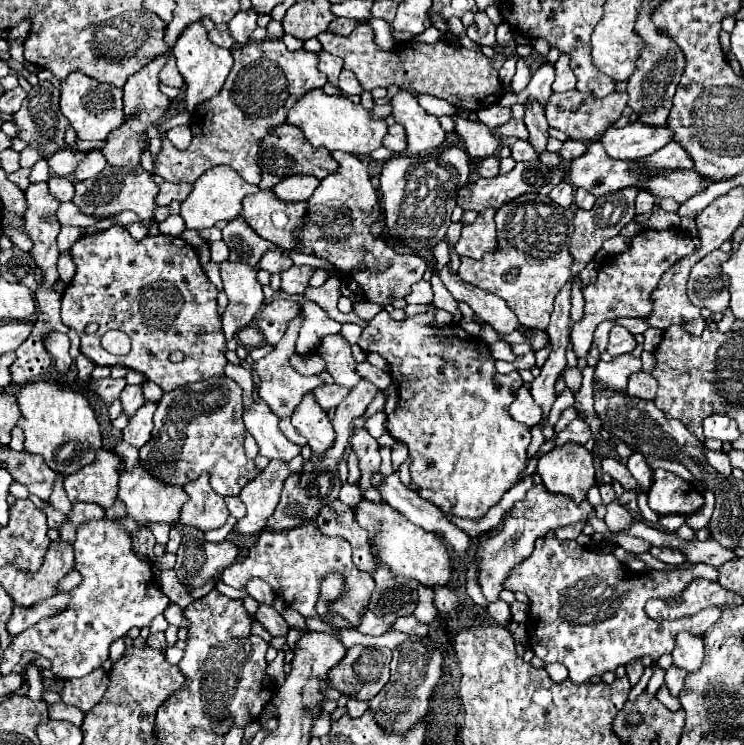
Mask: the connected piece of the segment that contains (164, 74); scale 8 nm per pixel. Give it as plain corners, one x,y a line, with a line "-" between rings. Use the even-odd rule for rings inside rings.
169,56
167,60
169,60
169,62
165,62
163,70
159,72
159,80
161,80
161,84
165,84
165,86
181,88
181,86
185,84
185,80
183,80
183,76
179,74
179,70
177,70
177,66
175,66
173,56

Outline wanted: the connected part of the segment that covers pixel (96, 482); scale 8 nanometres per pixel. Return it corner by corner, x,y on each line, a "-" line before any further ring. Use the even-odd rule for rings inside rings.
105,448
95,450
95,462
65,476
65,492
71,502
95,502
109,508
117,498
117,466
121,458

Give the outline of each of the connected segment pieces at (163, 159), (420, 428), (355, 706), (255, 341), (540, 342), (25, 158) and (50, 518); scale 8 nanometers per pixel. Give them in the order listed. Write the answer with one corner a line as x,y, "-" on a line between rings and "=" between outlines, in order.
283,40
251,42
243,48
233,48
233,68
221,92
193,110
193,140
189,148
177,150
169,138
163,138
161,152
153,158
155,174
169,182
193,184
211,166
233,166
243,180
259,182
261,172
255,162
261,148
261,136
271,128
281,126
289,108
309,90
325,86
325,74
317,70
317,54
307,50
289,52
=
379,312
379,314
369,322
369,326
363,330
363,334
361,334
361,338
359,338
357,344
359,344
361,350
365,350
365,352
371,350
371,352
381,354
381,356
387,360
387,364
389,364
389,372
391,372
393,380
397,382
399,402
397,402
395,410
387,416
385,426
387,426
387,432
389,432
395,440
403,442
403,444
409,448
409,456
411,456
411,466
409,466
409,470
411,470
411,480
419,486
419,494
421,494
425,500
429,500
429,502
433,502
435,506
439,506
445,514
461,516
461,518
469,518
469,520
477,520
477,518
481,518
481,516
485,516
487,510
489,510
491,506
495,506
495,504
501,500
501,496
503,496
509,488
513,488
513,486
519,482
521,472
527,468
525,452
527,452
527,446
529,446
529,442
531,442
531,432
529,432
529,428
527,428
525,424
515,422
515,420
509,416
509,406
511,406
511,402
515,400
517,390
523,386
523,378
519,376
519,372
499,374
499,372
495,370
495,358
493,358
493,354
491,354
491,350
489,350
489,344
483,342
483,338
471,336
471,334
467,334
461,326
455,326
455,324
451,324
451,326
441,326
441,328
431,326
431,324
435,324
435,318
433,318
431,312
427,312
427,314
417,314
417,316
413,316
413,318
405,318
405,320
399,320
399,322
393,320
387,312
=
349,698
349,702
347,702
349,716
363,716
367,708
369,708
369,702
363,702
363,700
357,700
357,698
=
245,326
239,334
237,334
237,340
241,346
245,346
247,350
251,348
257,348
263,344
263,338
261,338
261,332
257,328
251,328
251,326
=
529,328
529,332
525,332
523,336
529,340
533,352
537,352
537,350
549,346
549,338
547,338
547,334
545,334
543,330
533,330
533,328
=
29,144
23,152
21,152
21,166
23,168
31,168
37,160
41,160
43,156
41,156
41,152
39,152
39,148
37,148
37,144
=
47,502
47,506
43,508
43,512
45,512
45,516
47,516
47,526
49,528
59,528
63,522
65,522
65,514
61,514
61,512
57,512
49,502

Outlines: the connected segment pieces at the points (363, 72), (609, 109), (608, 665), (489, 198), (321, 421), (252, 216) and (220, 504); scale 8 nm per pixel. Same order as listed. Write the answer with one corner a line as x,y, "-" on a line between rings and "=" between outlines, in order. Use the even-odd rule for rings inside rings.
369,24
357,26
351,32
351,36
335,36
335,34
323,32
317,36
317,40
321,42
325,52
331,52
343,58
345,68
357,76
357,80
365,90
373,90
377,86
387,88
391,84
411,86
419,94
431,94
435,98
443,98
451,106
459,110
471,110
471,112
479,112
481,108
495,104
505,92
499,80
499,68
507,56
501,52
495,52
493,58
487,58
475,50
465,50
465,48
457,50
455,46
443,40
435,44
409,40
397,46
401,50
385,52
373,42
373,30
369,28
-
497,84
499,84
499,96
497,96
=
569,90
563,94
549,96
545,104
545,116
551,128
565,132
571,140
587,142
587,140
597,140
599,136
603,136
621,118
621,112
627,106
627,102
629,102
627,92
613,92
605,98
597,98
597,96
583,94
579,90
=
549,532
541,540
537,540
533,554
521,562
505,582
505,590
511,592
525,592
531,600
529,604
529,618
527,618
527,632
531,638
531,646
535,656
539,656
543,662
561,662
569,670
569,680
573,684
583,684
591,676
601,676
605,672
615,672
617,666
625,666
627,662
651,656
653,660
659,660
665,652
673,652
675,636
683,630
691,634
703,636
709,626
719,620
721,610
719,608
707,608
691,618
681,618
673,622
655,622
649,616
645,616
645,602
647,600
661,599
674,604
676,595
680,595
685,586
693,580
693,576
703,576
707,580
717,580
717,568
709,564
695,564
693,570
651,570
649,574
635,574
627,570
613,554
597,554
595,550
579,546
575,540
559,540
555,532
=
531,160
531,162
517,162
515,168
507,174
499,174
495,178
479,178
479,182
471,184
471,186
465,186
461,188
459,192
459,198
457,198
457,204
463,208
463,210
477,210
481,212
481,208
495,208
499,210
503,204
519,198
521,194
543,194
547,196
551,192
551,188
555,188
559,182
565,180
565,170
563,166
559,166
557,170
551,170
547,168
543,162
539,160
=
309,392
303,396
301,404
295,408
291,422
295,430
307,438
313,454
323,456
327,448
331,448
335,440
335,432
327,412
317,404
315,396
=
261,190
257,194
245,196
241,216
259,236
263,236
265,240
277,244
279,248
283,248
287,252
293,252
295,248
303,246
297,238
297,230
303,226
303,222
307,218
307,208
309,208
307,202
283,202
271,190
=
209,474
189,482
185,486
185,492
189,492
189,502
185,508
181,508
183,524
207,532
211,528
221,528
227,522
229,510
225,498
211,488

